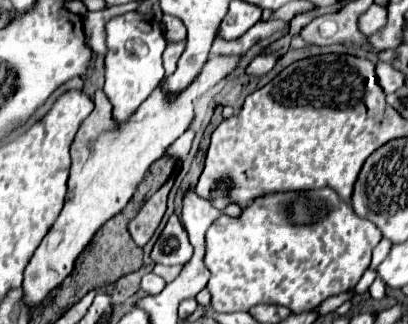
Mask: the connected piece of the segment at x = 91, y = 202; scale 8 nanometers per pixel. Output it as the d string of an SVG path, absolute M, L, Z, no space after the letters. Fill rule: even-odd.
M275 32L273 36L261 40L239 58L211 56L203 66L203 70L199 72L197 80L189 84L189 88L181 90L179 94L167 94L161 86L155 88L155 92L133 112L133 116L129 116L127 122L117 122L113 118L111 104L103 90L95 92L93 96L95 108L81 122L71 142L71 176L67 184L69 190L65 196L65 206L25 268L23 292L31 308L35 308L51 290L55 290L71 274L77 256L91 242L93 234L109 218L113 218L117 212L121 212L127 206L139 182L143 180L147 168L155 160L159 160L165 154L165 150L189 128L193 120L195 100L209 88L219 84L221 80L237 76L239 70L245 70L253 58L263 54L263 50L269 44L283 38L285 34L287 32Z

